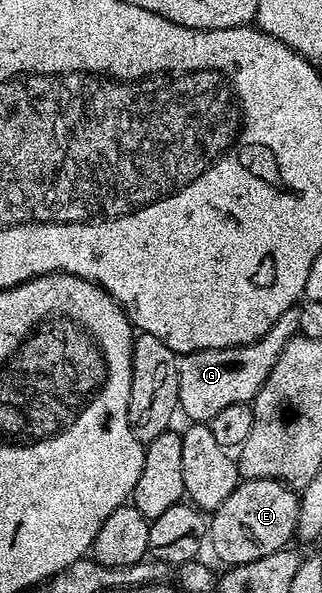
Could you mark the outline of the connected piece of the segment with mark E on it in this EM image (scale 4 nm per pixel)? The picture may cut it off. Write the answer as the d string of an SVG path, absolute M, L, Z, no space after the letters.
M243 479L234 487L232 492L228 494L218 508L213 509L212 515L208 520L208 548L214 551L214 556L218 560L223 560L223 565L233 566L235 564L243 564L244 562L256 562L256 558L264 558L268 554L276 554L281 548L287 547L291 540L295 537L298 522L298 497L299 493L291 488L289 484L282 483L281 480L247 480Z

